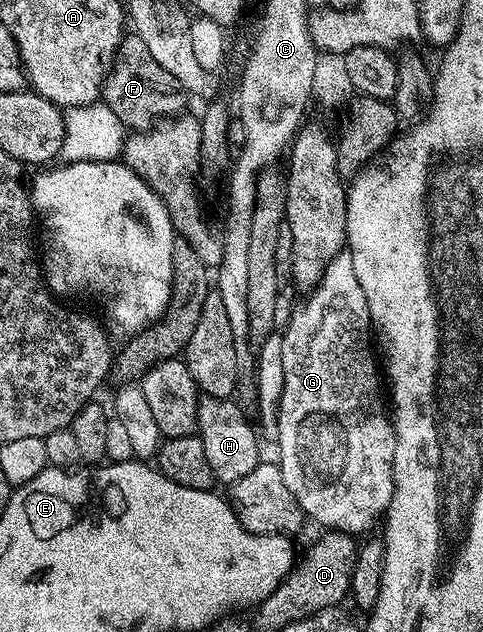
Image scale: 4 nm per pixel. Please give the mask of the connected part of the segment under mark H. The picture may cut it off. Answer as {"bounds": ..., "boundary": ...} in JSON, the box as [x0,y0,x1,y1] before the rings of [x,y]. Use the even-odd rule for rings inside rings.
{"bounds":[197,395,261,485],"boundary":[[[203,395],[197,409],[197,434],[201,445],[205,445],[205,461],[209,461],[209,469],[215,474],[215,483],[230,485],[245,473],[253,473],[253,469],[261,462],[259,455],[259,439],[247,421],[248,416],[239,408],[234,398],[218,399],[212,395]]]}

